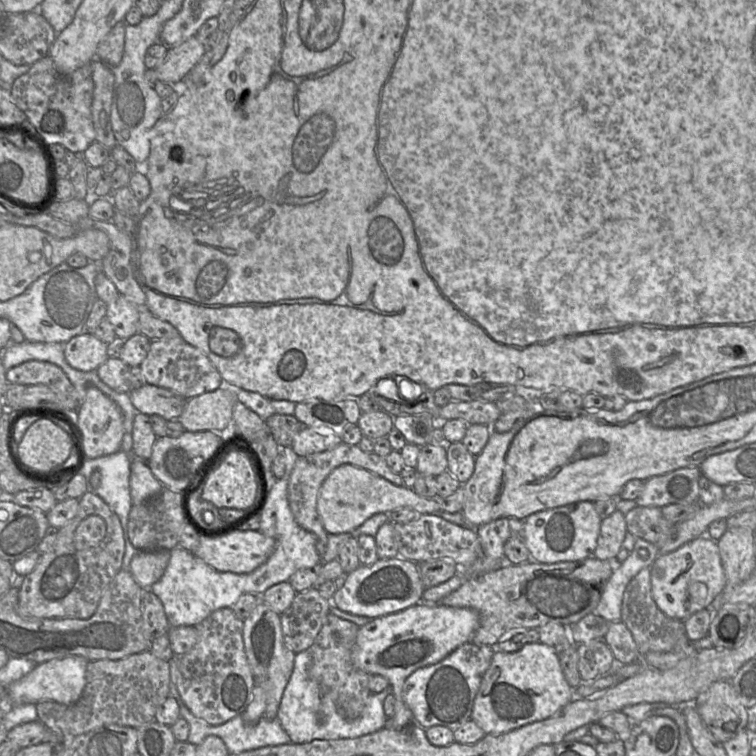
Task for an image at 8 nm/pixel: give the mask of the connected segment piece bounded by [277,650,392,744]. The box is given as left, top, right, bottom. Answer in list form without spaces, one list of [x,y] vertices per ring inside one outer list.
[[[308,650],[295,654],[293,672],[285,687],[277,712],[277,719],[292,743],[304,744],[313,740],[357,738],[372,734],[387,726],[383,703],[387,695],[392,694],[390,688],[380,693],[370,694],[360,716],[347,720],[337,712],[334,702],[322,693],[318,684],[310,679],[308,675],[310,663],[311,656]]]

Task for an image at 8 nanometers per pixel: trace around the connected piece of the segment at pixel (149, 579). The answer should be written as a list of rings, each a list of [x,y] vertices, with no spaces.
[[[167,550],[138,551],[130,563],[130,572],[142,589],[150,589],[163,575],[169,562]]]

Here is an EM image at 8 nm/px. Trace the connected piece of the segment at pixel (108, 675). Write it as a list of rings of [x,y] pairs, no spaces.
[[[150,650],[118,660],[89,661],[85,688],[78,701],[70,705],[54,701],[39,702],[36,704],[38,720],[48,730],[61,730],[66,739],[103,725],[139,728],[155,720],[158,706],[170,696],[169,682],[169,662],[157,658]]]

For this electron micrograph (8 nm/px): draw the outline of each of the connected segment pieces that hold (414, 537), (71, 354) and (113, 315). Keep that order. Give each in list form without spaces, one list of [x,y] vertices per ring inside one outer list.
[[[423,514],[406,524],[393,523],[398,555],[415,563],[434,560],[454,561],[458,567],[470,566],[482,556],[482,546],[475,528],[448,522],[438,514]]]
[[[83,332],[64,344],[65,359],[74,369],[96,371],[109,358],[107,345],[93,333]]]
[[[124,296],[107,304],[106,319],[112,324],[116,337],[126,340],[138,333],[140,310]]]

